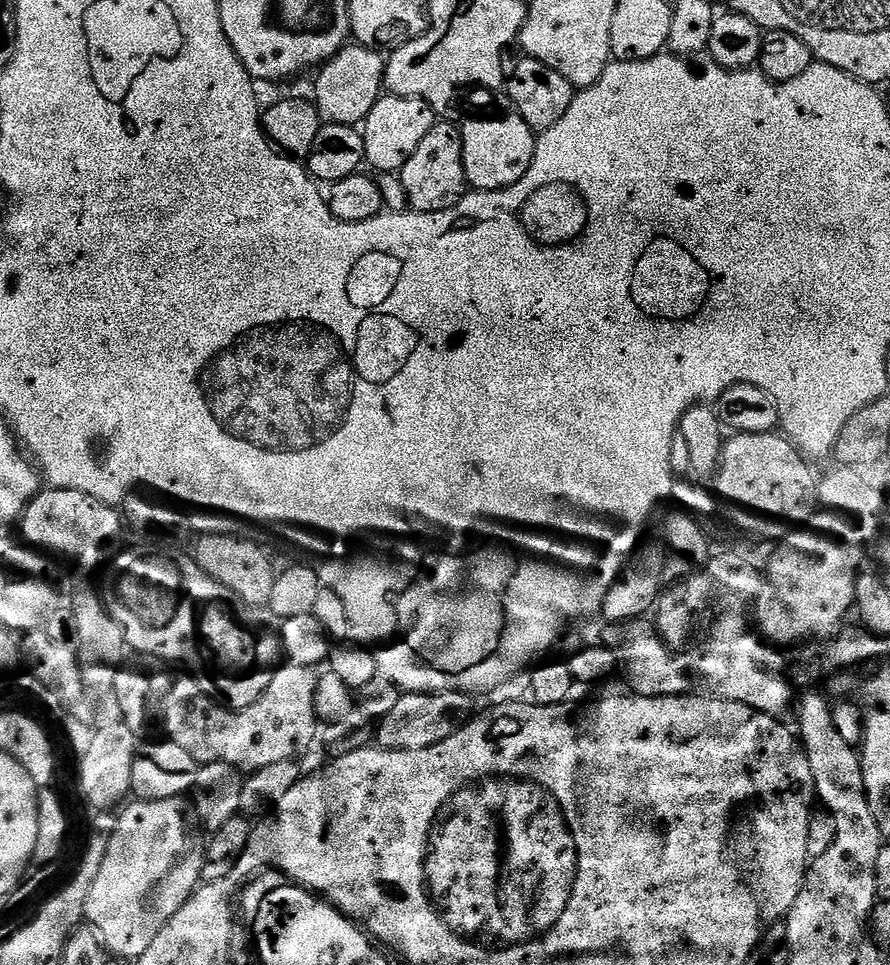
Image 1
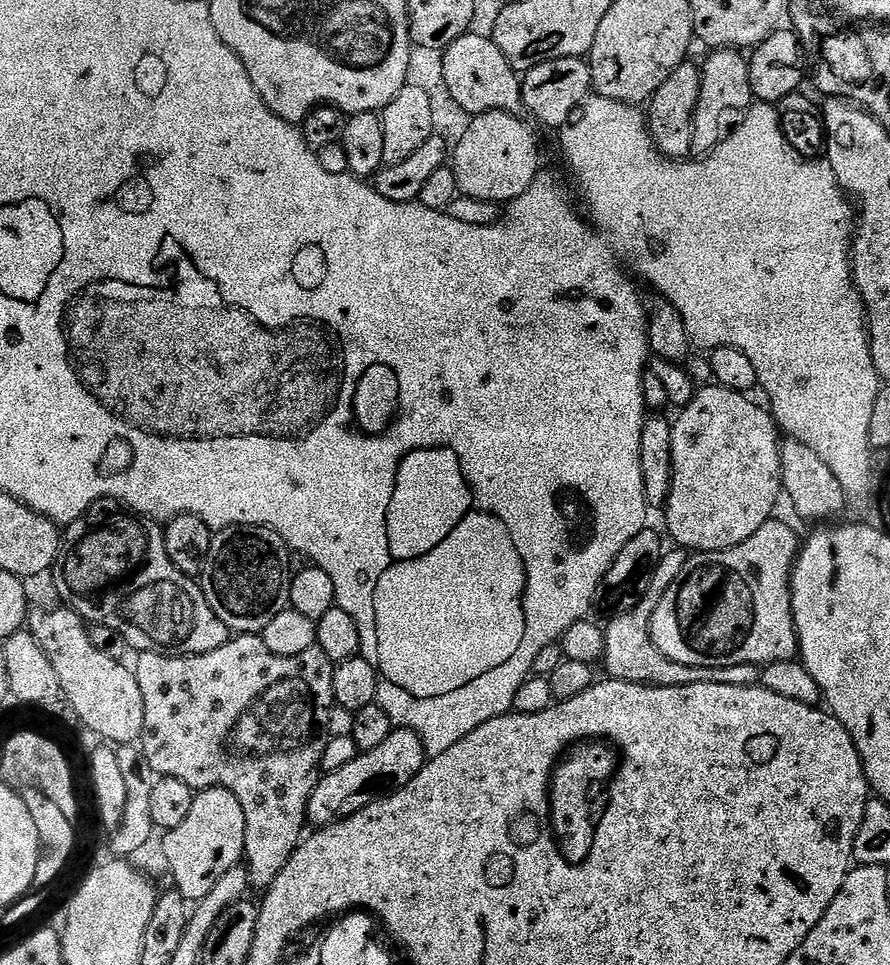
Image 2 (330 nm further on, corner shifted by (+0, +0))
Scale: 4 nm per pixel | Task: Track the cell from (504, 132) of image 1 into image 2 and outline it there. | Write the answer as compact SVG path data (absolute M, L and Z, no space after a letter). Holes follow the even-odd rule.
M487 112L472 118L470 130L466 130L466 135L456 143L450 156L450 167L454 178L458 178L460 195L504 206L530 190L534 178L542 172L540 148L536 145L535 134L532 133L533 125L523 124L520 119L519 115L511 112Z

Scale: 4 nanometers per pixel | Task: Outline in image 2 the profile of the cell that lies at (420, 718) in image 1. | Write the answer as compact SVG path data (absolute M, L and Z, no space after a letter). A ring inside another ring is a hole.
M393 727L390 738L386 738L382 746L377 746L369 752L361 752L354 758L354 762L342 766L342 770L321 775L308 803L308 824L327 826L350 818L379 797L395 792L397 788L406 787L422 771L425 763L424 743L419 734L409 728Z

